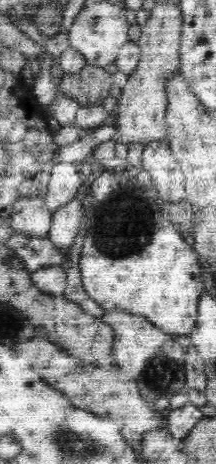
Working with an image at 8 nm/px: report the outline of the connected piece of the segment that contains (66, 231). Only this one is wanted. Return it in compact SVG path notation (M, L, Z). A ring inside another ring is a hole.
M77 196L67 205L55 209L55 213L52 214L48 238L60 249L69 251L75 243L77 231L81 227L82 207L81 196Z

